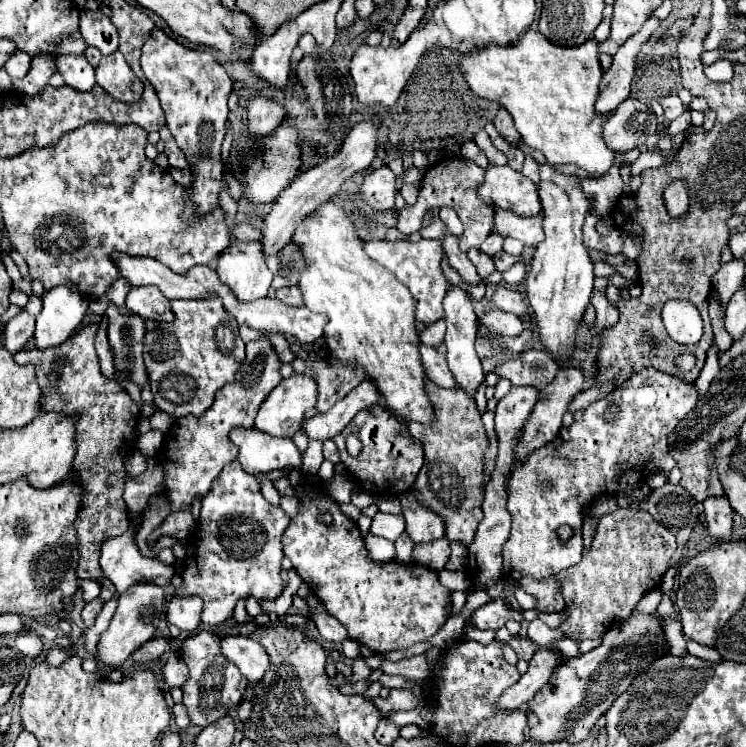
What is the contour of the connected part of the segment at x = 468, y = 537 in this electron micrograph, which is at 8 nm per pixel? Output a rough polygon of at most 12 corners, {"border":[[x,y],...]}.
{"border":[[426,380],[412,492],[468,546],[482,520],[488,438],[466,392]]}

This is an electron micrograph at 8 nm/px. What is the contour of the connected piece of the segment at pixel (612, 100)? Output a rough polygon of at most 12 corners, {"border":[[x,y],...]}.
{"border":[[660,20],[642,30],[614,54],[602,76],[598,116],[612,114],[628,98],[636,54]]}

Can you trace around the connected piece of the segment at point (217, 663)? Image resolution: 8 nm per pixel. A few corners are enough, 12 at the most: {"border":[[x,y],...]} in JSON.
{"border":[[200,630],[180,656],[184,706],[200,728],[236,708],[248,686]]}

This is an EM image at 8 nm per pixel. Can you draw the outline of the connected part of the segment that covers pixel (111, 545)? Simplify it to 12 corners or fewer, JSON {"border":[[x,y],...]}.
{"border":[[134,528],[102,544],[100,568],[118,594],[148,582],[173,593],[172,565],[144,558]]}

